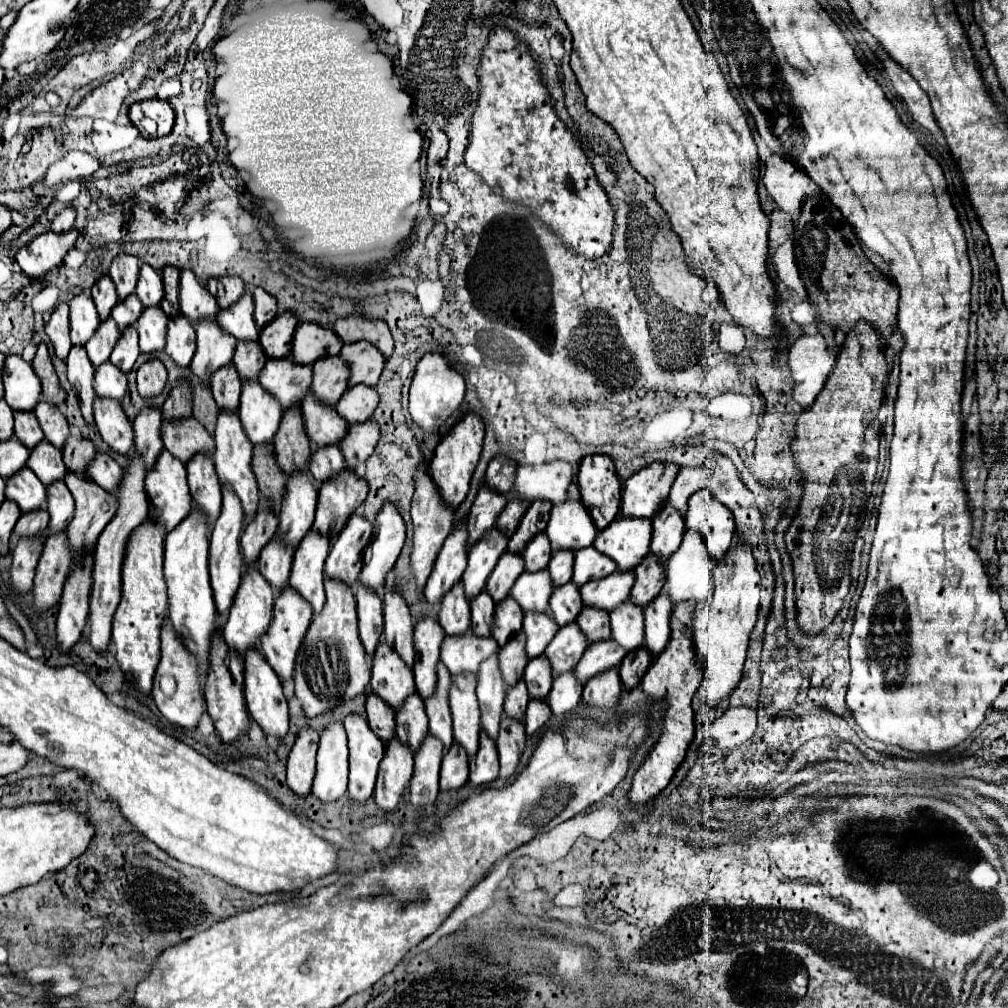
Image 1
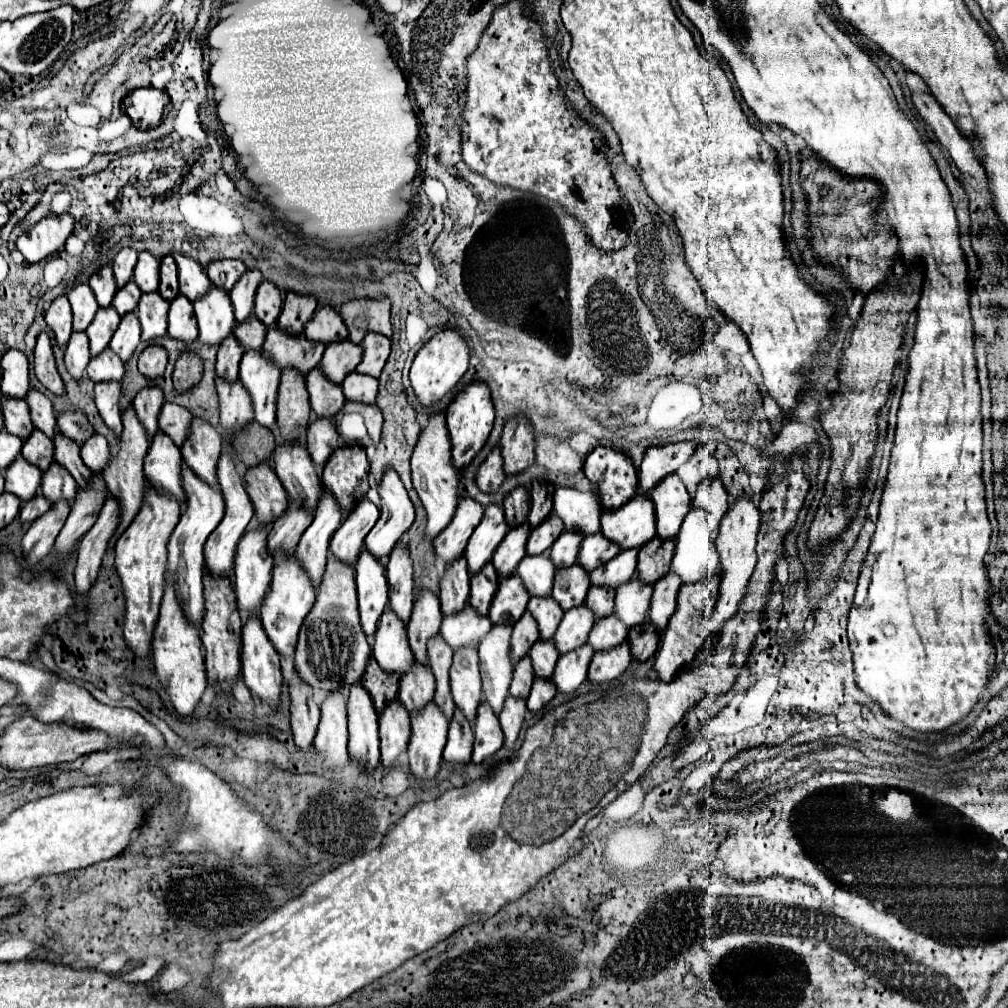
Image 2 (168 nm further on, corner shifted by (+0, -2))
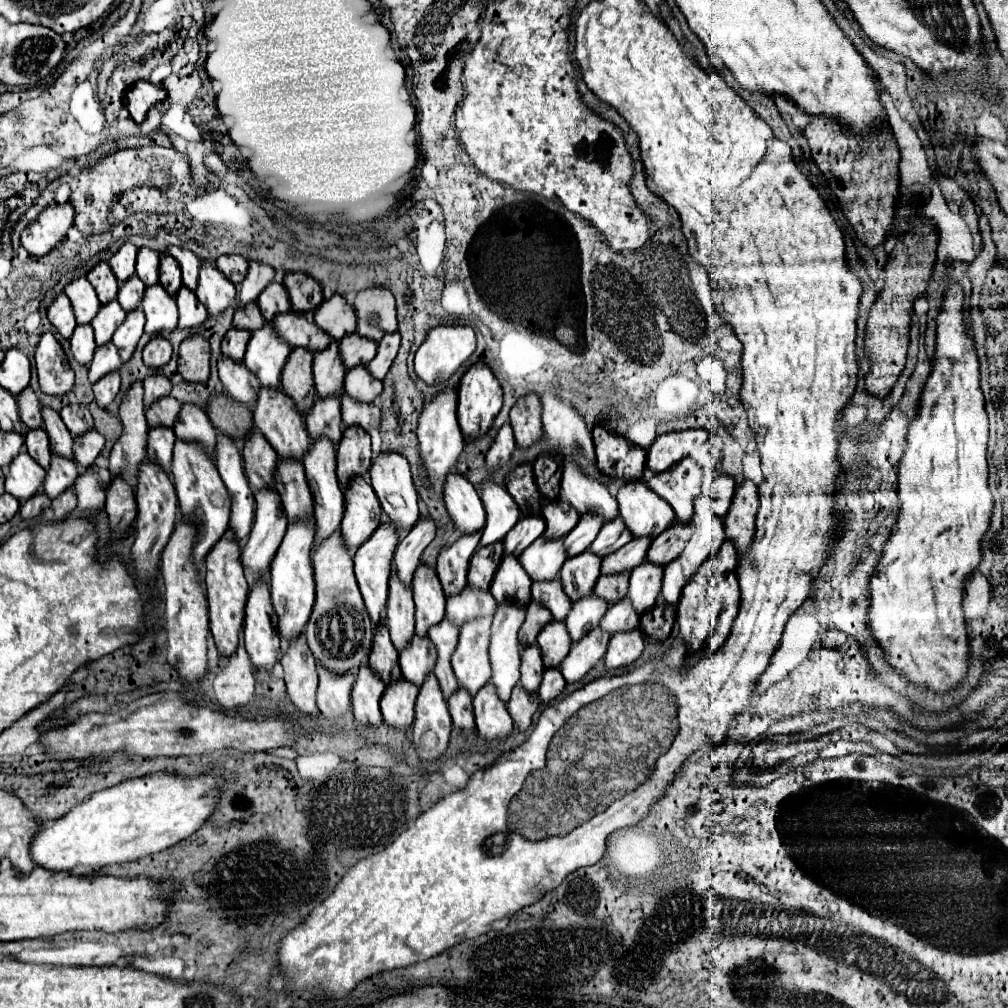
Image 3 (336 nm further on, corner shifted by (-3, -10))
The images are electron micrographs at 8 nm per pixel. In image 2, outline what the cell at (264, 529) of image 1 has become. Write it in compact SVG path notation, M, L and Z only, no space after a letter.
M269 462L257 464L255 468L247 468L245 482L247 482L247 494L255 506L257 522L269 526L287 508L285 488L281 486L281 482Z

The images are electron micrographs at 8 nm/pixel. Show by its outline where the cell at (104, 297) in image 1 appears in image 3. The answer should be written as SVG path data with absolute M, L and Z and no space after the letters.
M100 262L98 266L94 266L88 272L86 278L94 286L94 290L98 294L98 300L102 304L108 304L110 300L116 298L116 294L118 294L118 280L116 280L116 276L112 276L112 270L108 268L108 262Z

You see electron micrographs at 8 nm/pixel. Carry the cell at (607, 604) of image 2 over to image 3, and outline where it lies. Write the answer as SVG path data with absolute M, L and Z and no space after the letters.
M614 574L614 576L600 576L594 588L594 594L600 596L602 600L606 600L608 604L616 604L620 600L624 600L626 590L628 590L628 578L630 574Z

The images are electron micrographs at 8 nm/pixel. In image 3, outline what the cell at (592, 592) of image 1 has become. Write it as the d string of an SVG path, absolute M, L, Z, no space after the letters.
M632 538L624 548L620 548L616 554L606 556L602 560L602 574L620 574L620 572L632 572L636 566L640 566L646 558L646 552L650 548L652 538Z

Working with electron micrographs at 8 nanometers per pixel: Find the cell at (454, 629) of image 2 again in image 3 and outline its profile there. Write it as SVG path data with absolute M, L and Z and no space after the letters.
M466 586L464 592L458 596L452 596L446 600L446 618L452 620L458 628L466 624L468 620L476 620L480 616L494 616L496 614L496 602L490 592L472 590Z

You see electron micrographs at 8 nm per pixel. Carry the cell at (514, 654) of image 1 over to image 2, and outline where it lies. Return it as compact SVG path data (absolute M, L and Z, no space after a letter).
M525 612L513 628L513 636L511 636L511 662L517 664L527 652L529 648L539 640L539 628L537 622L533 620L533 616L529 612Z

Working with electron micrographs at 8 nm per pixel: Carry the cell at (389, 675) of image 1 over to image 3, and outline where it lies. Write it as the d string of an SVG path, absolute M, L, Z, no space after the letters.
M392 570L390 576L390 594L388 594L388 608L384 624L388 626L390 640L402 652L414 636L414 602L412 602L412 590L404 588Z

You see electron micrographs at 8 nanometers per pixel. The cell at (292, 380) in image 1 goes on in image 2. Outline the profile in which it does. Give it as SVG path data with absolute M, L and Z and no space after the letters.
M273 324L267 330L263 342L263 352L267 358L271 358L281 368L293 366L303 374L307 374L321 362L323 350L325 350L323 342L307 340L305 334L289 334L281 330L277 324Z

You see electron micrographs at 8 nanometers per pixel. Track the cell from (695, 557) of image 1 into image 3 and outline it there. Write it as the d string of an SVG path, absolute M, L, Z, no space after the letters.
M696 500L692 526L694 526L694 534L688 540L682 556L690 562L694 570L698 570L706 558L718 554L724 542L724 524L722 518L716 516L704 500Z

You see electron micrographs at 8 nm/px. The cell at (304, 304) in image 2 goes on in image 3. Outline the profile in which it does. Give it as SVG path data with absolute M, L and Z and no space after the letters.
M286 274L284 286L288 290L292 310L300 314L314 312L324 302L320 284L306 274Z

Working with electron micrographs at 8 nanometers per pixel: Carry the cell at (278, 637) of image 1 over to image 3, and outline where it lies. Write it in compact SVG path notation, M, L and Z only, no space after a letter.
M314 520L312 522L296 522L288 524L286 536L272 560L270 568L270 596L274 612L278 614L278 634L280 638L292 642L296 640L310 618L314 606L314 570L310 562L310 548L314 540Z

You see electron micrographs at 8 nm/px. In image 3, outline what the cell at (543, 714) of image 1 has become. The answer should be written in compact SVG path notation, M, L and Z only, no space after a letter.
M558 668L546 670L544 678L542 678L542 684L540 684L540 690L538 690L540 702L544 702L544 704L552 702L556 696L562 694L564 686L566 686L566 680L562 678L562 674L560 674Z

